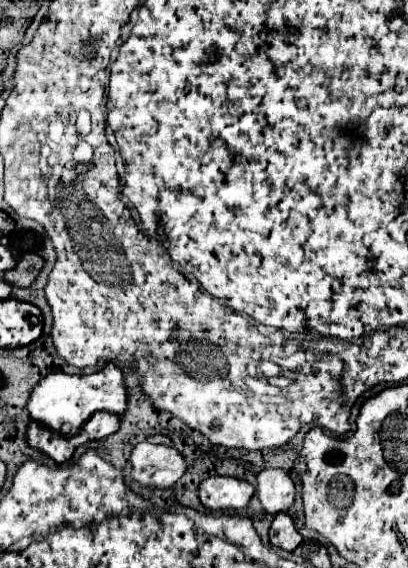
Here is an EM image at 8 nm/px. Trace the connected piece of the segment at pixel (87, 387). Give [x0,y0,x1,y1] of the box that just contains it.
[28,363,128,435]

